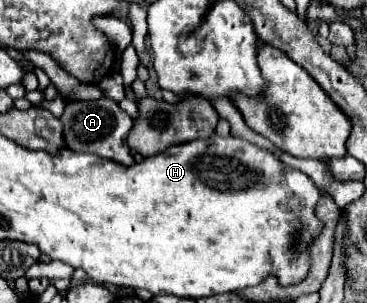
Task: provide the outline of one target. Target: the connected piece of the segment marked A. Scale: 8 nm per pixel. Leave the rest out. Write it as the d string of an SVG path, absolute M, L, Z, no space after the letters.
M105 97L99 101L69 101L65 105L65 113L61 117L63 123L63 135L69 149L79 153L91 153L103 159L111 159L115 163L121 163L125 167L133 165L131 149L127 145L127 135L133 127L131 117L119 107L117 101Z

